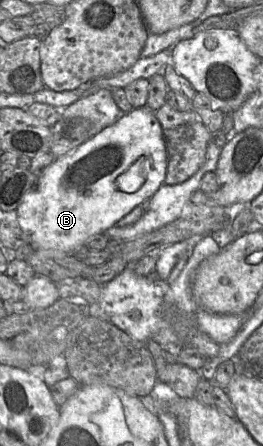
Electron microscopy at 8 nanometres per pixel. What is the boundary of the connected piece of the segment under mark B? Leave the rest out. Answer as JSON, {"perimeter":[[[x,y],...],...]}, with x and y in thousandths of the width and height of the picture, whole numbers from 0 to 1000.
{"perimeter":[[[544,240],[460,256],[430,278],[392,287],[274,341],[213,354],[91,439],[61,480],[76,511],[110,531],[114,558],[274,570],[346,529],[395,522],[513,464],[555,460],[624,413],[635,365],[635,325],[589,253]]]}

